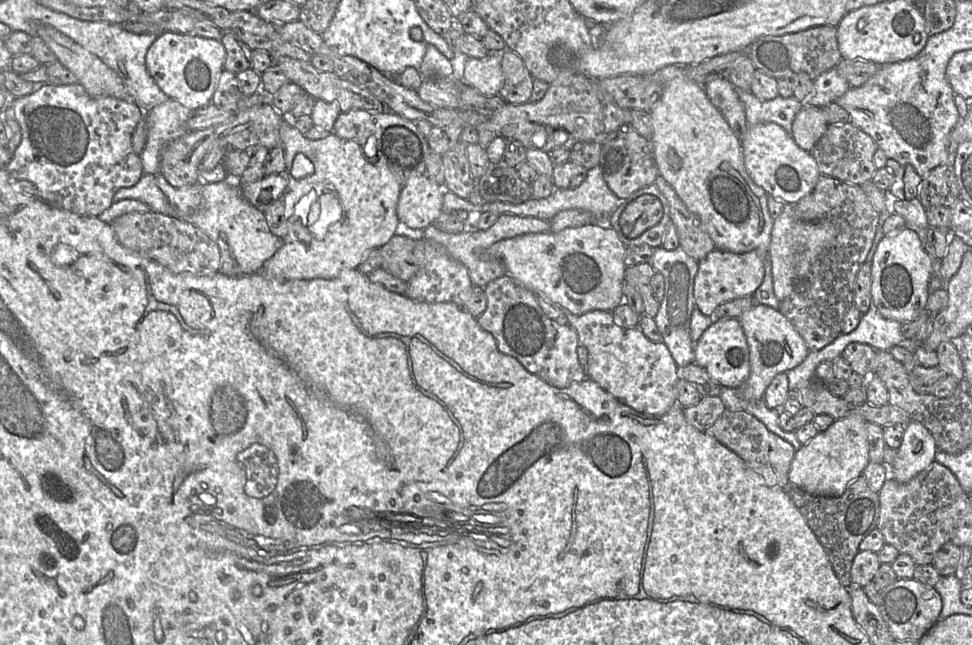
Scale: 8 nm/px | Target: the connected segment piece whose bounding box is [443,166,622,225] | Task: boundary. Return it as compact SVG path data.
M596 166L587 171L585 180L576 188L559 189L556 188L547 198L534 198L518 203L505 202L483 202L480 205L471 203L468 199L464 199L454 194L451 191L445 191L443 194L444 210L465 210L471 216L476 216L486 211L497 212L500 214L515 214L519 216L535 217L543 220L550 220L553 216L563 210L577 209L591 213L596 222L591 224L608 225L610 215L619 207L622 199L618 198L612 190L608 187L601 167Z

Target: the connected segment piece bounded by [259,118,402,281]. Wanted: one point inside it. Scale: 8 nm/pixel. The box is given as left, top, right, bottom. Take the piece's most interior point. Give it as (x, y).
(368, 192)

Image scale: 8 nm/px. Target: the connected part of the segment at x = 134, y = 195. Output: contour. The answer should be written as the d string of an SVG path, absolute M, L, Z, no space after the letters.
M143 174L132 187L120 188L116 191L113 201L136 199L147 204L151 211L182 219L183 213L172 205L156 183L156 175Z

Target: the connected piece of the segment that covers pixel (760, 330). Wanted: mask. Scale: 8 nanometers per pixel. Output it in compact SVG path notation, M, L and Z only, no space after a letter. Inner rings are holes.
M755 304L738 318L749 346L750 374L746 382L737 389L750 401L763 399L766 388L773 378L801 364L809 353L802 336L792 323L779 311L772 307Z

